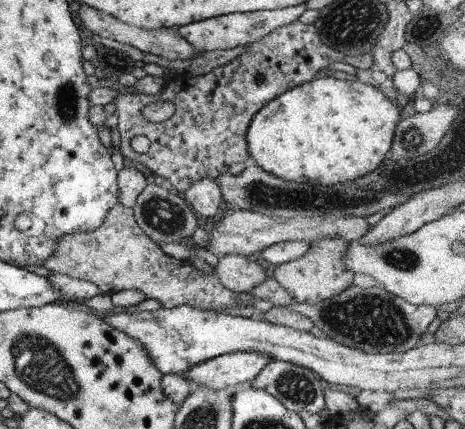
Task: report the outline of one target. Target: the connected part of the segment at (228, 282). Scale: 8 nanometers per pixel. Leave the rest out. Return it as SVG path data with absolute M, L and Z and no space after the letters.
M242 255L219 257L213 270L220 286L233 293L249 293L265 279L263 268Z

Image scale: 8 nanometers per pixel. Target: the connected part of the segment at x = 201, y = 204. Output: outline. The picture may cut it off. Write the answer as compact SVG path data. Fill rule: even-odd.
M209 178L192 183L180 196L203 223L212 222L217 208L224 206L218 185Z

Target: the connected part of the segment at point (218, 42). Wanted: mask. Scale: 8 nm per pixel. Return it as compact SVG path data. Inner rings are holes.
M306 4L274 9L271 11L252 11L249 13L230 13L206 20L194 21L190 24L175 28L176 32L197 51L212 51L220 49L233 49L237 46L250 46L259 41L273 30L297 21L306 10Z

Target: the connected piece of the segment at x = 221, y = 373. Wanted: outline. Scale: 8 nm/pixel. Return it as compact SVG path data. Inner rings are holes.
M236 351L197 364L182 376L196 386L202 385L210 390L218 390L233 387L241 382L251 383L271 361L268 355L254 351Z

